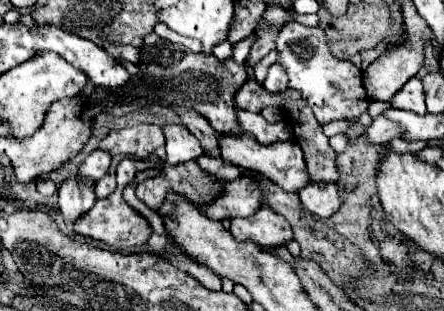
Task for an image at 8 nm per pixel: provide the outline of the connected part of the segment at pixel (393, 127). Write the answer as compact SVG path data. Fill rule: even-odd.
M377 116L377 118L373 118L373 122L365 128L363 136L365 136L365 140L371 142L371 144L385 144L385 142L397 138L397 132L401 132L401 130L397 128L397 124L387 122L387 118L383 118L383 116Z

